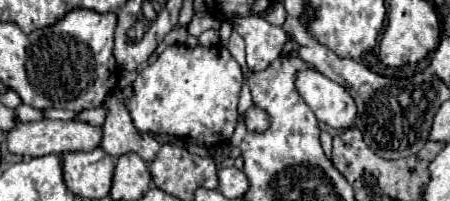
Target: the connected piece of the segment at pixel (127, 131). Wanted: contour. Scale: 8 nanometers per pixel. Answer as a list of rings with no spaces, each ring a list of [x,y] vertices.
[[[115,90],[105,100],[107,116],[101,126],[103,136],[101,136],[99,148],[103,148],[113,158],[119,158],[127,152],[137,152],[145,162],[151,162],[155,158],[157,150],[161,148],[161,144],[153,136],[137,132],[123,100],[115,98],[115,94],[119,94],[119,92]]]

